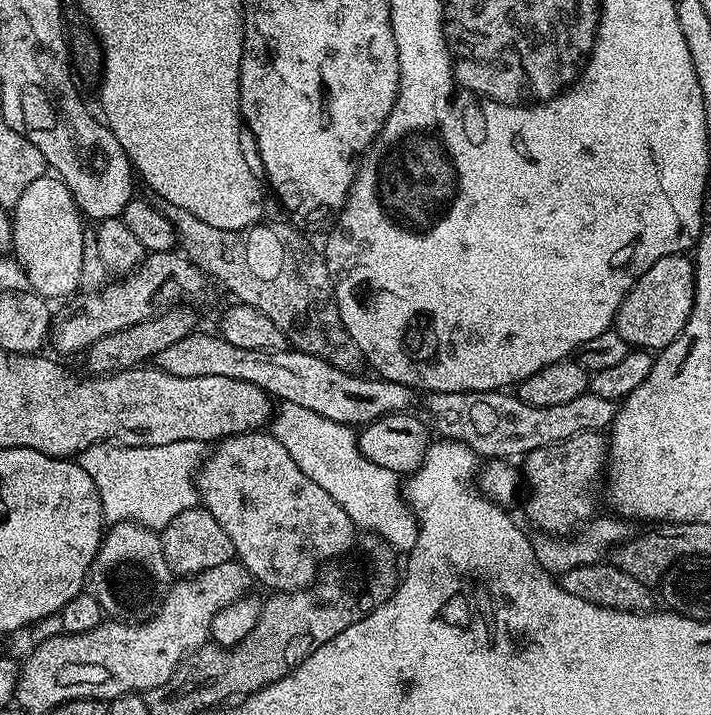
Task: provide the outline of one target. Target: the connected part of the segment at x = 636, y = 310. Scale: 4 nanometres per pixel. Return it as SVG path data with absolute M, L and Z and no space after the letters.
M687 255L658 258L658 262L654 262L654 266L650 266L650 270L646 270L626 294L616 312L614 330L636 350L659 350L670 346L690 318L695 293L694 264Z

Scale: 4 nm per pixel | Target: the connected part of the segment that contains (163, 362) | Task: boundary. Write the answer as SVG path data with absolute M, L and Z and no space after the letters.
M196 330L190 336L183 336L181 340L174 342L174 346L166 346L166 350L157 353L154 360L158 367L166 374L174 374L178 378L221 376L250 382L277 401L294 406L306 406L306 410L314 410L316 414L322 414L322 418L330 418L334 422L349 426L371 424L378 417L387 416L389 412L407 412L413 407L411 405L412 396L414 396L413 389L393 380L343 372L338 370L338 366L330 366L330 362L326 362L320 356L297 352L288 346L274 350L242 350L242 346L230 346L230 342L226 342L219 334L207 336L206 333L200 331Z

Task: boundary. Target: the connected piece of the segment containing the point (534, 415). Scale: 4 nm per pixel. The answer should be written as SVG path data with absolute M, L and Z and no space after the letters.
M508 390L434 392L427 399L427 419L431 427L435 431L437 428L443 439L465 444L480 458L523 458L534 450L565 441L579 433L603 431L611 425L618 407L615 401L589 392L557 406L530 406Z

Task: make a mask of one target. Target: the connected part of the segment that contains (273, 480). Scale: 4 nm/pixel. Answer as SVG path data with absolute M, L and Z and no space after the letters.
M249 430L235 436L225 436L215 445L216 448L207 453L200 465L196 477L196 491L203 507L226 530L232 543L235 559L239 560L253 581L272 588L273 593L297 592L310 588L325 562L335 561L348 547L353 547L358 536L358 529L352 519L318 486L318 482L310 482L302 470L298 470L298 462L286 454L286 446L278 442L270 434L260 430Z

